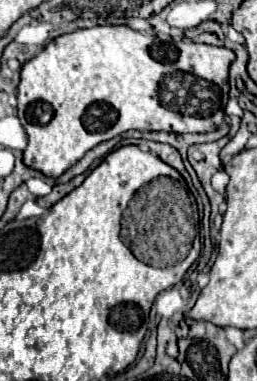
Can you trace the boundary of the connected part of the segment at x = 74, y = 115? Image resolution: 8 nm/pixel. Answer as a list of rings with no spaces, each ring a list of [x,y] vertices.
[[[103,25],[61,35],[21,69],[17,87],[17,117],[29,135],[23,163],[57,179],[73,167],[89,149],[125,131],[207,133],[221,123],[221,111],[229,99],[229,65],[235,53],[227,47],[193,43],[189,39],[163,43],[155,35],[143,35],[127,25]]]

